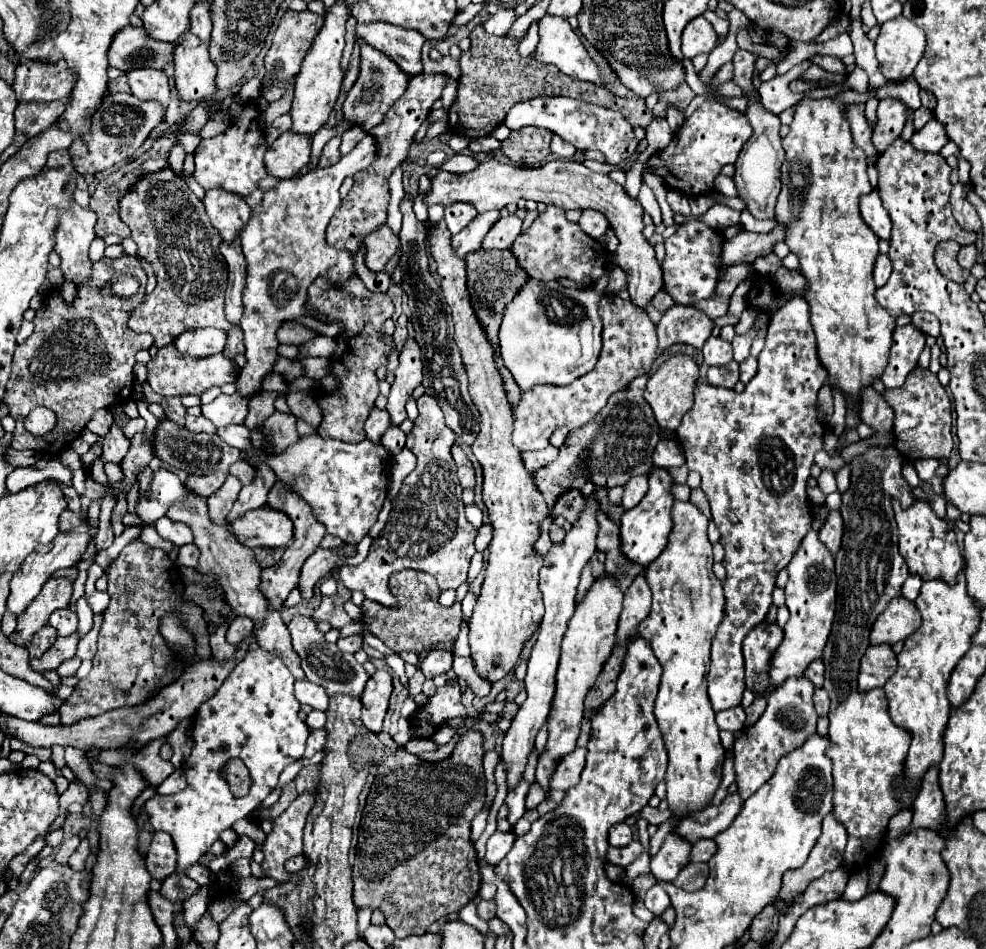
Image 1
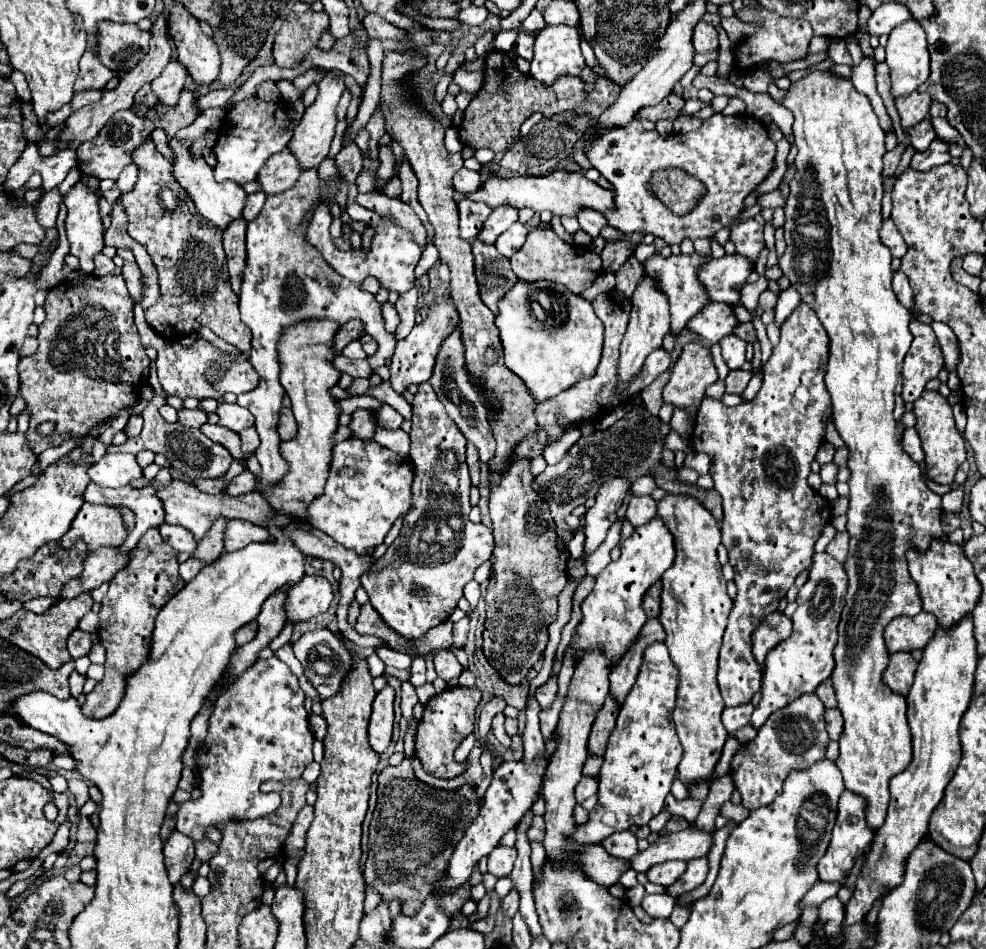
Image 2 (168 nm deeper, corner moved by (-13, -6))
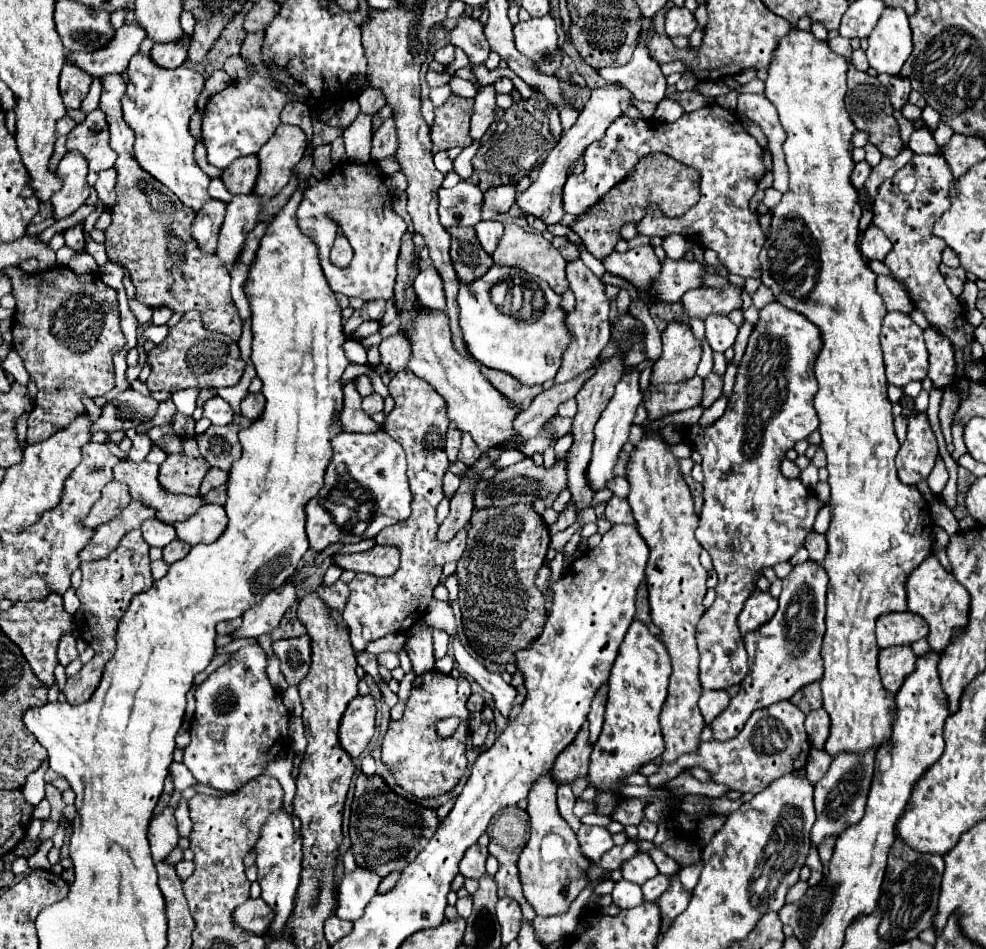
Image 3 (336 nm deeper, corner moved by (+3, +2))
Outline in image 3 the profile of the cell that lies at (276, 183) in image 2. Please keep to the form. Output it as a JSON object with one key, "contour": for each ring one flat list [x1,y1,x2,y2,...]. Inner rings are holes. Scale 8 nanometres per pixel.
{"contour":[[242,157,236,159,228,169,222,171,220,179,224,181,226,189,232,195,238,193,252,193,254,189,254,181,256,181,256,173,258,173,258,165,256,165,256,157]]}

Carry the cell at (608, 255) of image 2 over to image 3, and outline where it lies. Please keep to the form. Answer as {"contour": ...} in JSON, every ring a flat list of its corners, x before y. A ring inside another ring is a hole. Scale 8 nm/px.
{"contour":[[650,153,640,161,640,165,636,165,636,173,628,181,614,185,596,205,592,205,586,213,582,213,570,225,570,229,582,237,586,249,596,259,602,259,614,251,614,245,620,239,620,227,624,223,638,223,640,217,644,217,644,209,650,203,660,205,666,217,680,217,682,213,686,213,692,205,696,205,700,197,698,183,700,183,700,173,696,169,678,163,666,153]]}

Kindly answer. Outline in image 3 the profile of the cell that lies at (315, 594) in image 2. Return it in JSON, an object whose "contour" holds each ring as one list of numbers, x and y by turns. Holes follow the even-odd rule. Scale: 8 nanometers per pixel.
{"contour":[[286,583,268,593,260,605,254,605,242,615,242,625,232,633,234,639,256,639,278,627,282,615,296,601,296,583]]}

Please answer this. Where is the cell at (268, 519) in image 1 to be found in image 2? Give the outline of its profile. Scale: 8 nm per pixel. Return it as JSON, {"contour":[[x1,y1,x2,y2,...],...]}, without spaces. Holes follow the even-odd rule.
{"contour":[[232,521,228,523,228,533,224,537,224,549,226,551,238,551,238,549,244,549,246,545,250,543,266,543,266,541,272,541,272,535,268,533,268,529,260,527,260,525,254,525,250,521]]}

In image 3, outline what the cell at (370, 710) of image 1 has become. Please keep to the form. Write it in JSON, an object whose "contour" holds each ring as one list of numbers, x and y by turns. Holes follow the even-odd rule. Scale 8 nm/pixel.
{"contour":[[372,695,356,697,352,703,348,703,338,729,338,741,340,747,352,757,360,757,362,751,368,747,372,735,374,735,374,699]]}

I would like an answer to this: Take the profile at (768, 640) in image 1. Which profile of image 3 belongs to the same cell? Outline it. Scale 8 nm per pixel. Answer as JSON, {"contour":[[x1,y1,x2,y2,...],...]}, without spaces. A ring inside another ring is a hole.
{"contour":[[754,591,746,603,744,609,738,617,738,625,740,625,740,633,748,633,752,629,758,629,760,625,764,625,778,609,778,599,774,599,768,591]]}

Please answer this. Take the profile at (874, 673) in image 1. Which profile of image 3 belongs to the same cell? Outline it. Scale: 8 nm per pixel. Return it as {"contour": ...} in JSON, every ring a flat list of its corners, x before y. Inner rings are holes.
{"contour":[[888,647,880,651,880,675,884,689,898,693,904,679,916,669,916,655,910,647]]}

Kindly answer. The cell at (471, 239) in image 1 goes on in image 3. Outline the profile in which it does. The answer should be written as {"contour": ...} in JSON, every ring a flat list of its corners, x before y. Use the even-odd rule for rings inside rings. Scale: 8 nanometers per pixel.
{"contour":[[500,185,492,187,484,193,484,207,482,207,482,219,488,221,496,215,508,213,508,209,516,203,516,185]]}

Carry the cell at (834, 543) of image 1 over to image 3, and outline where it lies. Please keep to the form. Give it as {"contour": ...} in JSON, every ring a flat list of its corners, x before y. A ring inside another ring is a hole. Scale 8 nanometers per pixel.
{"contour":[[810,531,808,537,806,537,806,545,804,545,804,547,808,549,812,561,816,561,816,563,824,561,824,557,826,557,826,547,828,547,826,541,824,541,824,535,818,535,818,533]]}

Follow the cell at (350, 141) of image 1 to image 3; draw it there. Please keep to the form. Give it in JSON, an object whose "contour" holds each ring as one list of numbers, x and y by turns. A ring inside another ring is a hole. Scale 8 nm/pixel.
{"contour":[[368,85,360,95,358,95,358,103,360,103,360,109,362,113,378,113,384,105,386,105,386,97,380,89]]}

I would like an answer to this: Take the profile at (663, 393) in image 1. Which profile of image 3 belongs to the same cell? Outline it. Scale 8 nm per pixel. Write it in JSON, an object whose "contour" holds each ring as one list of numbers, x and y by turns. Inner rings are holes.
{"contour":[[670,321,662,331,662,355,652,367,652,383,676,383,696,375,702,355,702,341,694,337,686,321]]}

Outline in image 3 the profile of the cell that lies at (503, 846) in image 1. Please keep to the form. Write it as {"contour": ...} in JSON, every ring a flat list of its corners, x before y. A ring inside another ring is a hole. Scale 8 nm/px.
{"contour":[[478,843,472,845,472,847,466,851,464,859,460,861,460,873,462,873,464,877,470,877,470,879,480,879,480,877,486,873,486,869,484,869,486,857,488,857,488,849,486,849,486,847,482,847,482,845,478,845]]}

